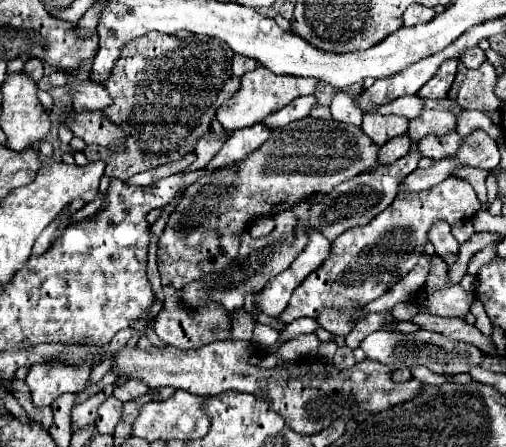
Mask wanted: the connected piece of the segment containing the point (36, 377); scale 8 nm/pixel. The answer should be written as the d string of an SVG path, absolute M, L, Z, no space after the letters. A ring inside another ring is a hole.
M38 364L32 366L26 384L32 392L34 406L50 406L66 392L80 392L88 384L92 366L66 366L66 364Z

